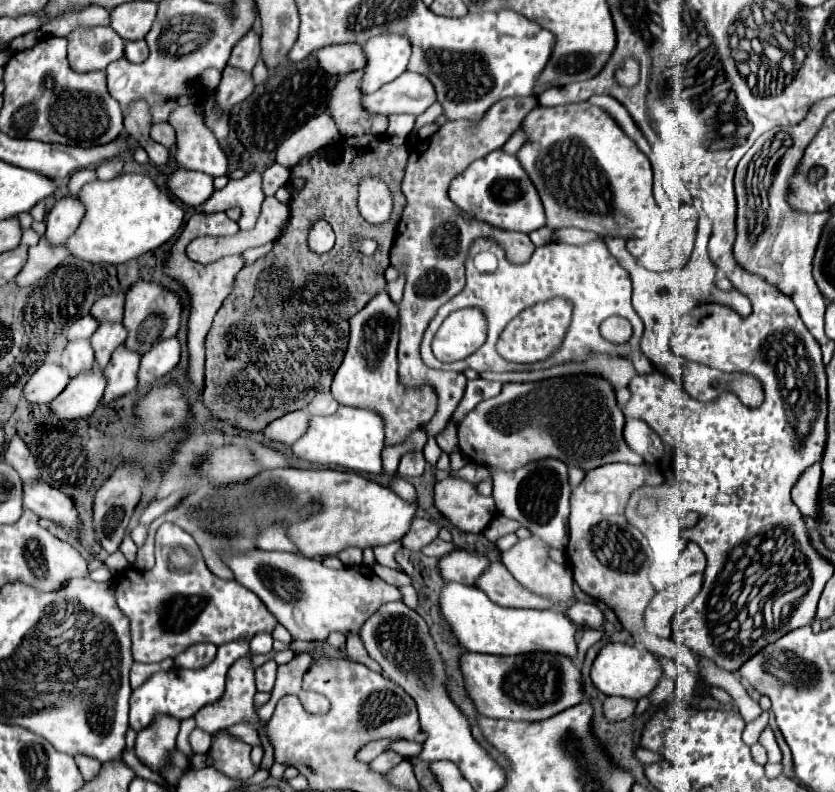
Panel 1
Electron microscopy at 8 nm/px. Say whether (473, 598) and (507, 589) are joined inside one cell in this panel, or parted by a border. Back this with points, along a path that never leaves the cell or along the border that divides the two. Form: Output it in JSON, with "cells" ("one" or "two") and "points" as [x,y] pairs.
{"cells":"two","points":[[473,586],[484,591],[490,598],[490,601],[500,605],[500,607],[539,610],[553,608]]}

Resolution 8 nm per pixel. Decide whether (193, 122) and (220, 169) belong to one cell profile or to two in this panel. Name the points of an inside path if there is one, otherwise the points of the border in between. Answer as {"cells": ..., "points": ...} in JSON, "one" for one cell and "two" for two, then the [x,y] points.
{"cells":"one","points":[[220,164]]}

